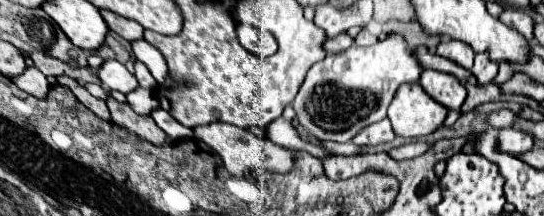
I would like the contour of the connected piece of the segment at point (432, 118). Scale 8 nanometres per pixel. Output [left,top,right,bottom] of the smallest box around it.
[389,84,445,138]

